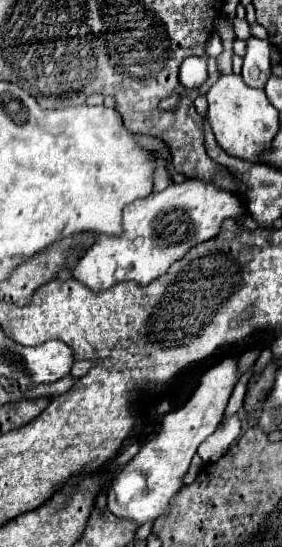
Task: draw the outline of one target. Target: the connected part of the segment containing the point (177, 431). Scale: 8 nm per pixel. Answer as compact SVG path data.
M225 357L221 363L213 365L209 371L205 371L197 391L193 393L193 397L181 409L171 411L163 417L161 431L157 433L157 437L147 441L141 447L141 451L135 455L135 459L131 459L125 465L125 471L137 469L145 475L145 481L147 481L145 493L135 497L129 505L119 507L115 493L111 489L111 493L109 493L111 497L107 501L107 507L115 517L129 519L137 527L141 527L145 523L153 523L155 519L159 519L161 515L165 515L171 509L171 499L181 491L183 477L185 477L185 473L191 465L193 455L197 453L197 447L217 429L217 425L223 417L223 411L227 407L229 395L235 387L235 381L237 381L237 361L231 359L231 357Z

